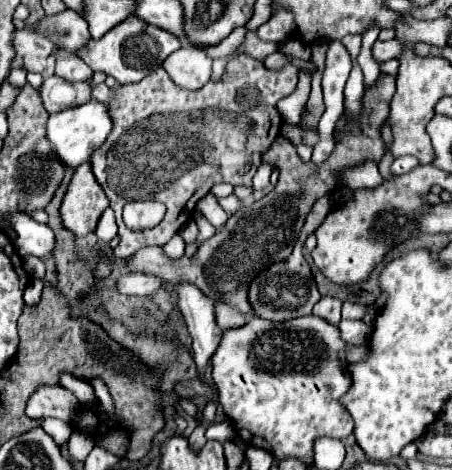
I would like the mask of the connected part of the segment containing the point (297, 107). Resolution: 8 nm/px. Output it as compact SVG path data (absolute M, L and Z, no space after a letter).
M299 69L299 87L297 93L291 93L289 97L279 101L279 111L283 113L285 123L299 123L301 115L301 105L307 103L309 99L309 85L311 85L311 73L305 69Z

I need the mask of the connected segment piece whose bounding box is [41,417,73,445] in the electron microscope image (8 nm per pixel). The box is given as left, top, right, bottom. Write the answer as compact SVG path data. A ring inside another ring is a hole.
M45 417L45 419L41 419L41 427L45 427L45 431L49 433L49 435L53 435L53 439L57 441L57 445L63 445L67 439L69 439L69 435L71 435L71 425L67 425L67 423L63 423L63 421L57 421L57 419L53 419L53 417Z

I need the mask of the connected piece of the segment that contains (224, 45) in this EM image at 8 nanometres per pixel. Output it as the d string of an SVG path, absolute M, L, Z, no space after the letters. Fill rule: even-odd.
M237 27L237 29L233 29L219 45L205 45L205 47L201 47L201 49L203 49L211 59L231 57L231 55L235 55L235 53L239 51L239 47L241 47L241 43L245 41L247 33L249 33L247 27Z

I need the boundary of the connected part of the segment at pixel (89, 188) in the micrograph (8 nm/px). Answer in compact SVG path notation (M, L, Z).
M79 165L61 205L63 225L77 237L85 237L95 231L95 225L107 207L109 199L101 185L97 185L91 165Z

